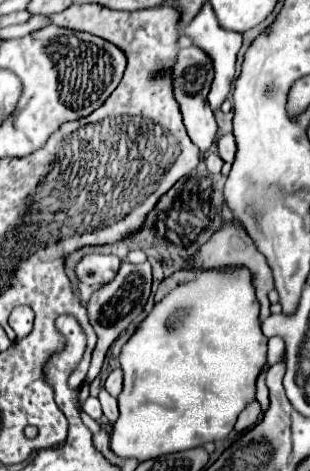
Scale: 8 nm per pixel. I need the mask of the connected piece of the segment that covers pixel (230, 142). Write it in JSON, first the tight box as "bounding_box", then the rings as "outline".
{"bounding_box":[215,133,235,163],"outline":[[[229,133],[227,135],[221,135],[215,145],[217,145],[217,155],[223,161],[231,163],[233,157],[235,157],[235,139],[233,139],[233,135],[229,135]]]}

